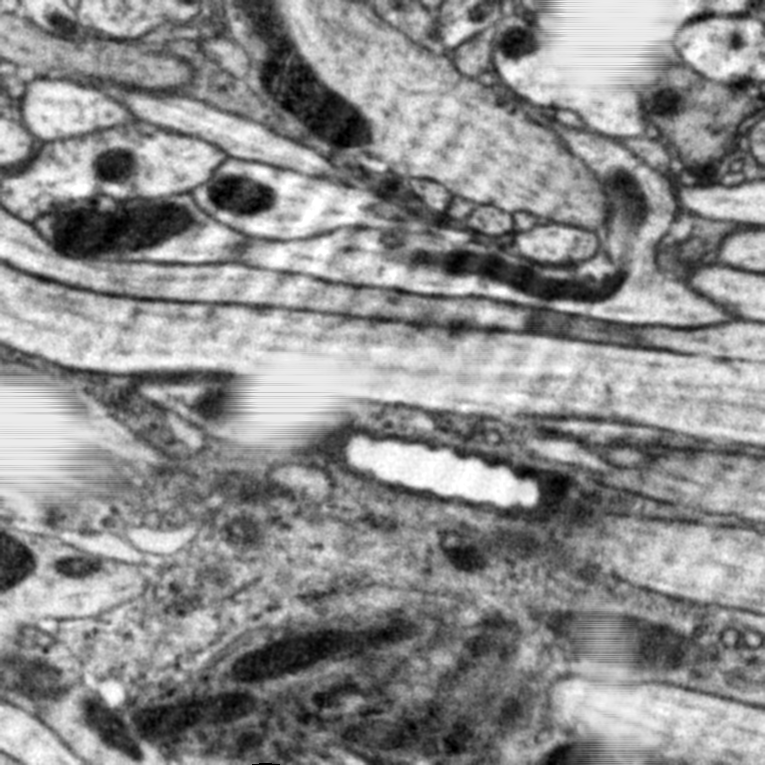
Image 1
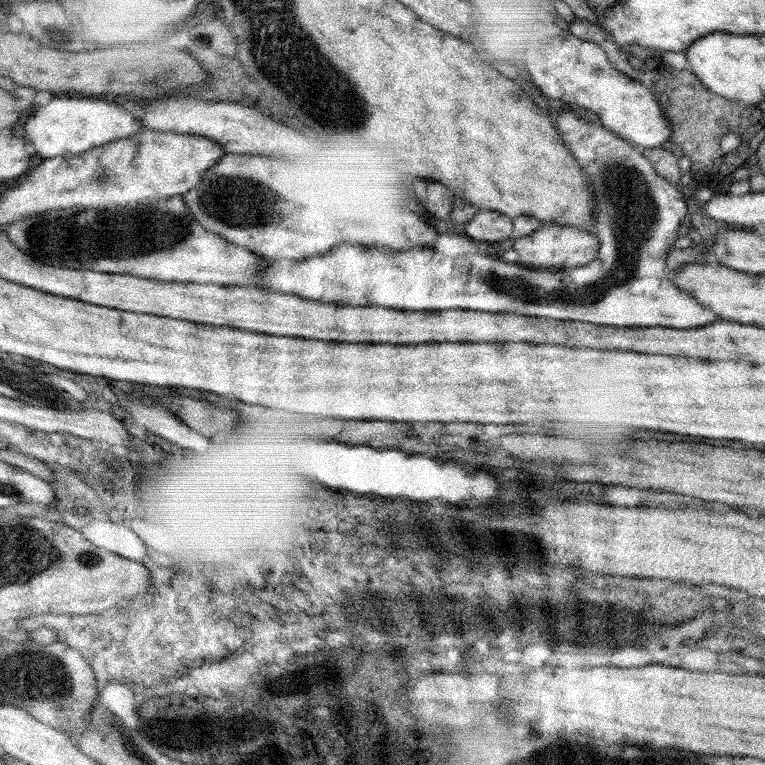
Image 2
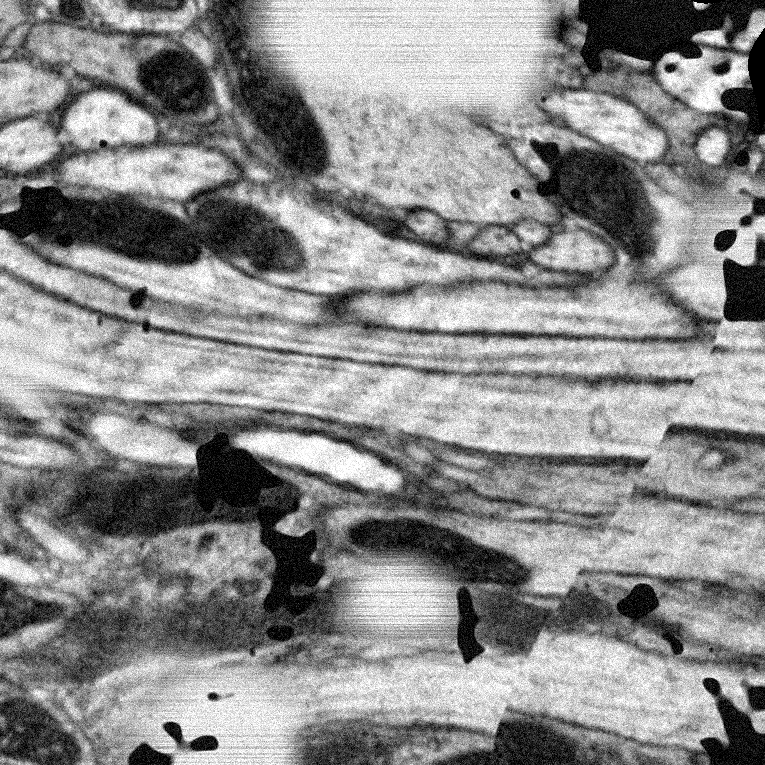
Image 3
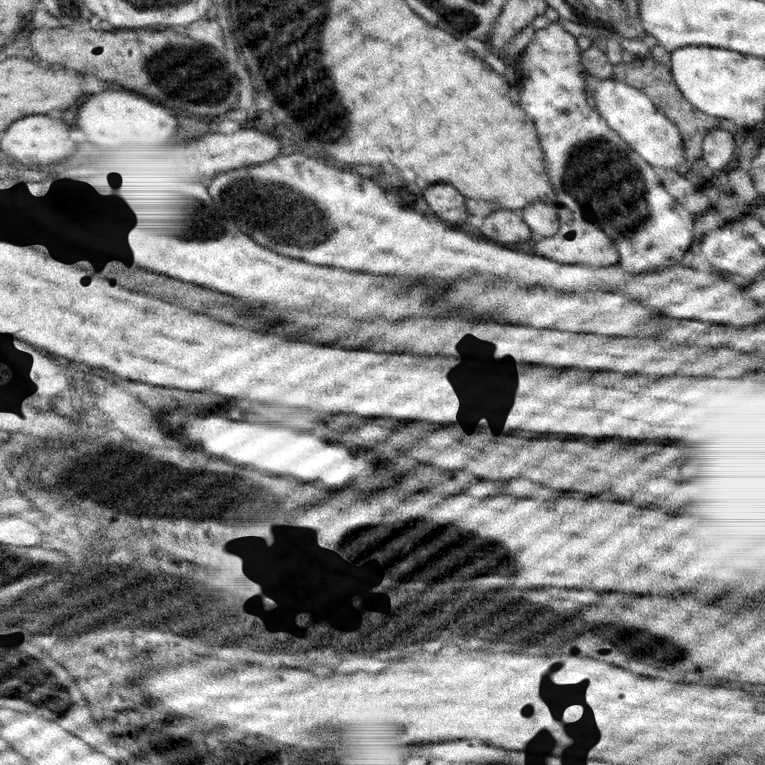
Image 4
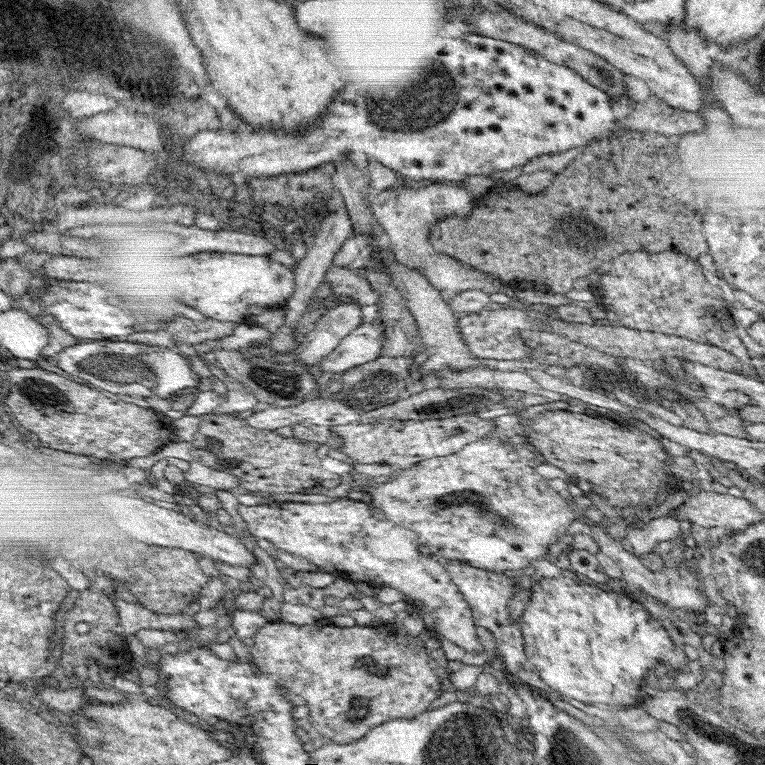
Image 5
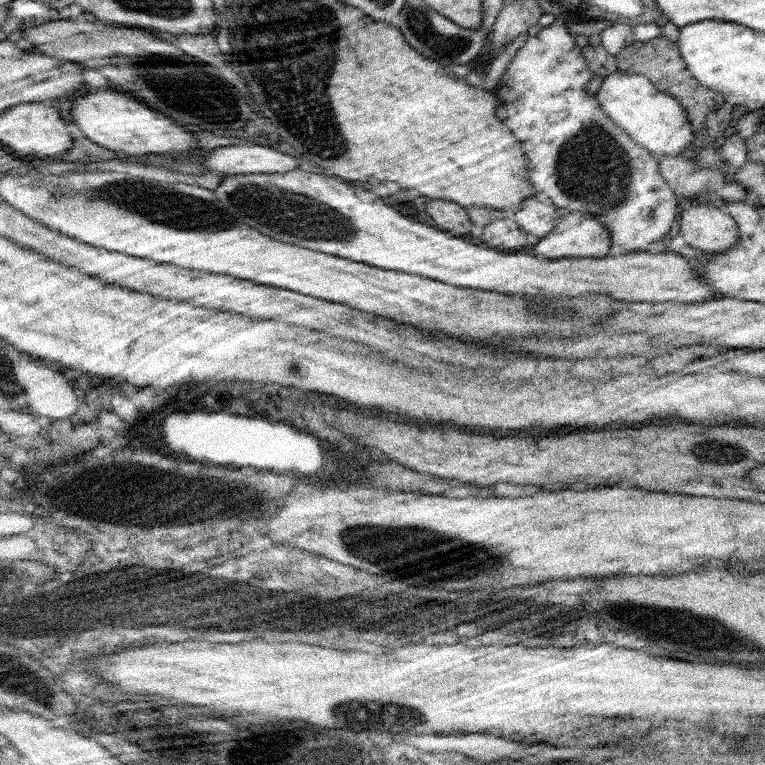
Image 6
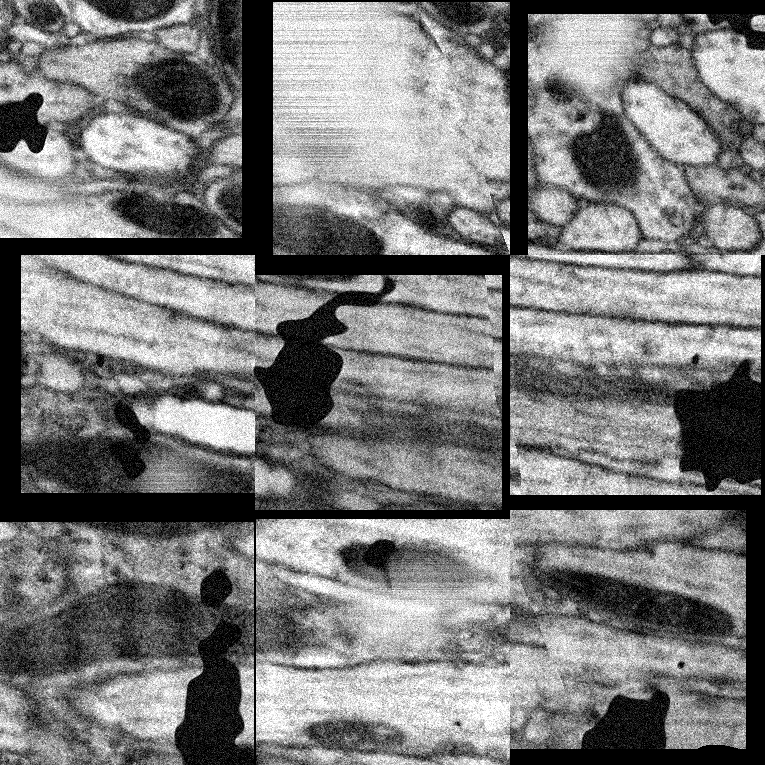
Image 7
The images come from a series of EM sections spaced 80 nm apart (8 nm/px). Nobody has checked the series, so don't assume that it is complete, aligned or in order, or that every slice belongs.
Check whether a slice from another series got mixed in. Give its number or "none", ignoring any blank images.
5

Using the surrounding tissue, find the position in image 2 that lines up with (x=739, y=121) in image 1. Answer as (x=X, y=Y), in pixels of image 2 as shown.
(x=746, y=131)

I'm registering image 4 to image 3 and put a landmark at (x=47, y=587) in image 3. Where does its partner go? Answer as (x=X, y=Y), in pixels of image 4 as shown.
(x=53, y=546)

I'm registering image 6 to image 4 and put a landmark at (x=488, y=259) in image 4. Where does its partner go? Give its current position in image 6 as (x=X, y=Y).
(x=487, y=264)

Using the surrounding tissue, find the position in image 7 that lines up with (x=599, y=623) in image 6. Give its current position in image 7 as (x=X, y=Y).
(x=563, y=592)

